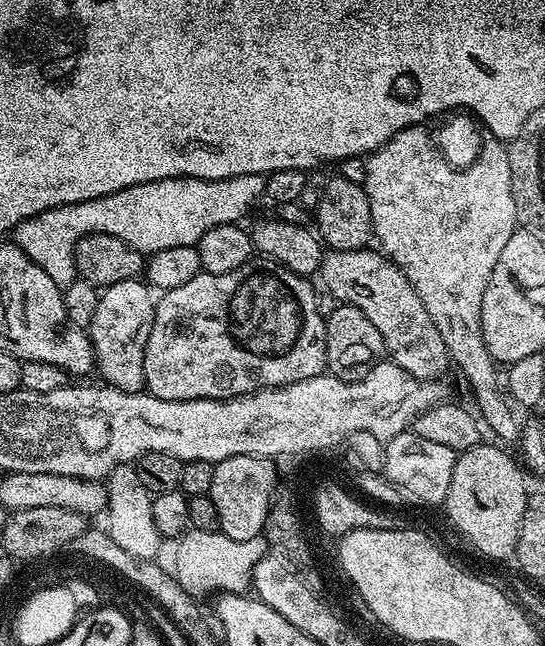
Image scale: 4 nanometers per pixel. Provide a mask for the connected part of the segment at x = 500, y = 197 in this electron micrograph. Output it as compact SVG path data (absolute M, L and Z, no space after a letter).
M424 126L404 128L365 159L366 178L363 185L370 202L374 240L381 244L377 245L384 255L399 266L402 274L406 274L418 298L422 298L422 306L426 306L430 322L438 326L438 334L442 334L442 342L446 342L449 361L460 367L461 374L472 387L472 396L476 399L475 411L487 431L489 428L494 435L515 441L518 421L502 387L501 373L496 373L498 365L484 345L480 317L490 274L494 274L494 266L498 266L498 257L502 255L506 242L510 242L510 234L518 231L510 168L504 168L504 160L496 160L496 156L492 156L492 160L478 156L468 168L457 170L443 159L426 129Z

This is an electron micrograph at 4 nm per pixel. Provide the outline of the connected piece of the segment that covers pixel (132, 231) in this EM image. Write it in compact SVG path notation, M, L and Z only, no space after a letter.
M242 174L232 180L207 180L206 178L190 178L175 176L162 178L154 182L142 182L138 186L126 186L114 194L106 194L102 198L94 198L86 202L74 202L61 208L46 210L41 216L26 218L12 229L10 236L19 248L30 259L38 262L50 278L61 286L67 286L77 279L74 250L76 243L83 236L90 234L114 234L114 238L122 238L134 250L145 254L155 254L162 250L170 250L178 246L195 246L206 230L222 224L234 224L243 221L243 216L256 204L256 199L265 195L265 177L258 174Z

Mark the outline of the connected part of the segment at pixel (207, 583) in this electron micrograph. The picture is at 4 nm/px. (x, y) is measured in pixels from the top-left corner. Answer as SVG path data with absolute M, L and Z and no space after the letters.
M197 528L185 531L175 543L177 543L175 578L186 591L193 594L247 593L252 582L254 566L266 554L266 544L260 536L250 538L246 542L238 542L238 538L230 538L224 532Z

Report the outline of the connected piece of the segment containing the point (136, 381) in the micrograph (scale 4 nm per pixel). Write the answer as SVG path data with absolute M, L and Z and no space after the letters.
M137 278L134 280L127 280L126 282L114 282L114 286L103 289L100 292L100 301L98 302L98 310L94 310L94 318L89 322L86 329L90 342L92 343L92 355L94 357L94 368L98 373L100 371L99 379L103 381L109 388L117 388L123 392L139 392L144 388L144 359L146 358L146 342L150 342L150 330L154 326L154 314L156 313L157 297L154 295L153 289L149 287L143 279Z

